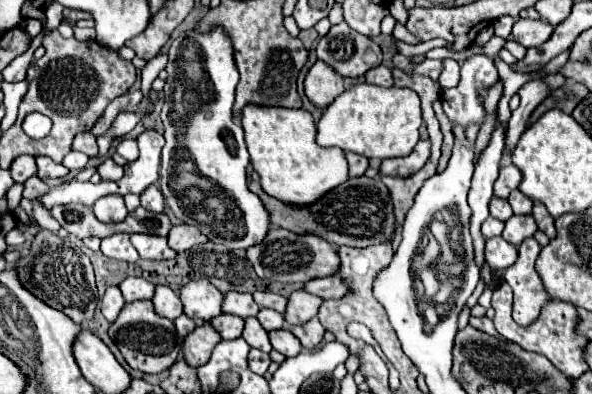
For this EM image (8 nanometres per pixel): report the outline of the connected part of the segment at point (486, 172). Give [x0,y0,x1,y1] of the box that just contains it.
[469,124,505,266]

